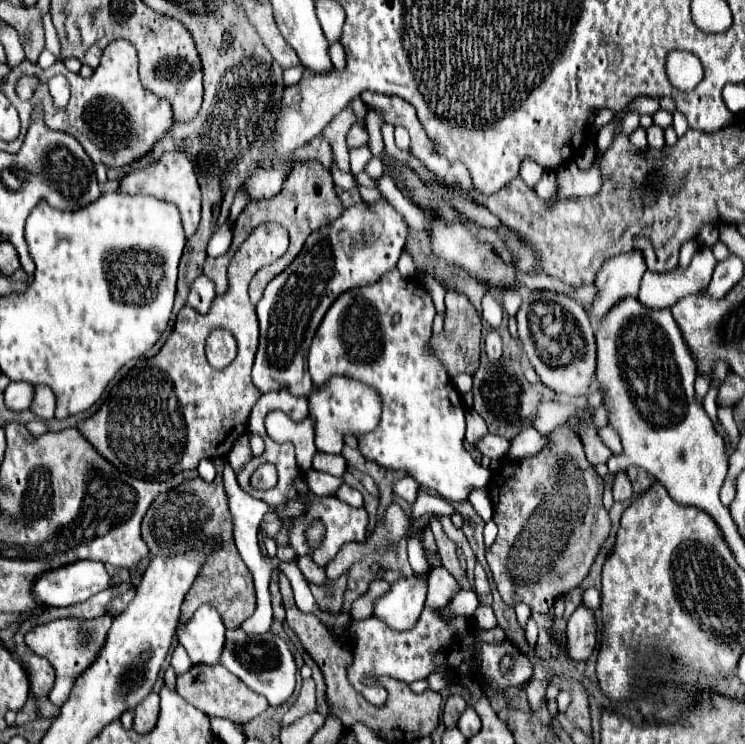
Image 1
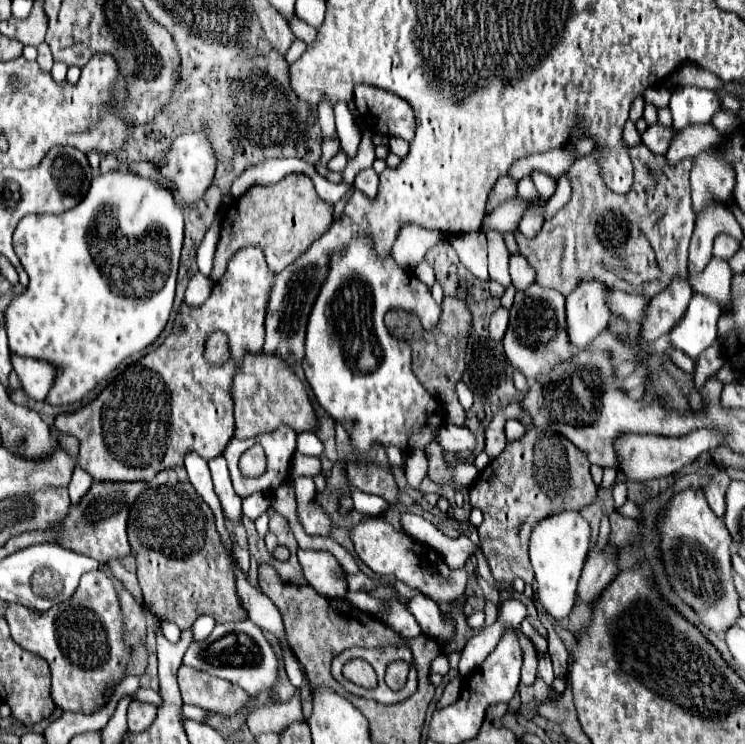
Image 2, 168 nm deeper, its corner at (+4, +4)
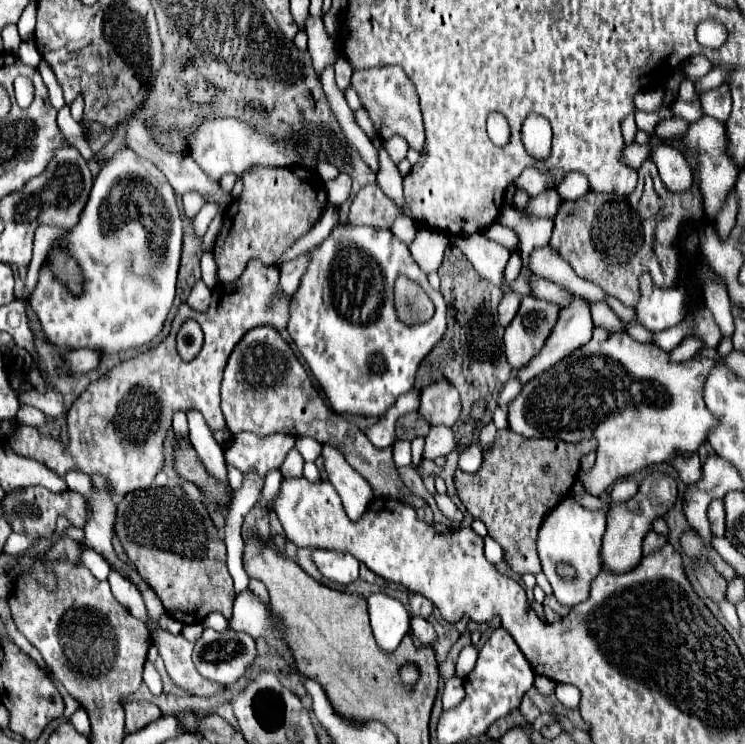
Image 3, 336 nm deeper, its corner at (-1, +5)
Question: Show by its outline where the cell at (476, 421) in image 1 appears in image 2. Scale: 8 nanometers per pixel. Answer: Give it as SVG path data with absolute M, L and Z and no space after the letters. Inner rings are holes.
M445 297L441 323L433 331L421 331L418 318L401 309L391 309L385 315L384 322L393 335L397 337L403 335L409 341L413 349L413 373L419 379L419 383L429 393L433 393L433 397L439 397L439 403L445 411L445 419L451 423L463 425L465 411L457 401L455 387L461 381L465 371L465 347L467 347L467 337L471 329L471 315L465 309L465 303L461 303L457 297Z

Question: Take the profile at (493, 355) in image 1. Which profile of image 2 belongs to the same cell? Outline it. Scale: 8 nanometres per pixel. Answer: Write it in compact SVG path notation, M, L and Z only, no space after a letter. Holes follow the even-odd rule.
M497 307L491 315L491 325L489 325L489 333L493 339L501 341L507 329L507 319L509 319L509 311L505 307Z

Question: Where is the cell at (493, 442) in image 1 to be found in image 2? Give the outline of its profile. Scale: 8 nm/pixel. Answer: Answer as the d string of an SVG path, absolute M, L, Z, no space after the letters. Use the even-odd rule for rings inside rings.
M443 421L443 425L435 431L435 439L447 453L475 449L475 435L467 427L459 427L449 421Z

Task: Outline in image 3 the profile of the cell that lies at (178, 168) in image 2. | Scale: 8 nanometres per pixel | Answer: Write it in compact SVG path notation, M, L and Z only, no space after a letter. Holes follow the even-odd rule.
M218 118L214 122L204 122L188 138L186 150L192 156L192 160L202 168L202 172L206 172L206 176L210 180L220 180L226 172L234 172L234 174L242 176L250 166L256 166L256 164L260 164L260 166L294 166L294 164L298 164L296 152L270 142L270 138L262 130L256 130L236 118Z

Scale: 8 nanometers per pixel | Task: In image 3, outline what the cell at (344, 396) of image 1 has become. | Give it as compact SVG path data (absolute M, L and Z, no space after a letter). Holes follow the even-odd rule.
M296 438L296 450L306 462L314 462L322 452L322 444L318 444L314 438Z

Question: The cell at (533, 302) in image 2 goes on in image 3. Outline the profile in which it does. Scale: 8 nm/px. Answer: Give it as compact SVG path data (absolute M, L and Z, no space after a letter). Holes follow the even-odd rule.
M534 296L520 300L520 310L504 332L506 358L514 370L528 366L534 354L542 350L548 334L554 330L560 310L558 304Z

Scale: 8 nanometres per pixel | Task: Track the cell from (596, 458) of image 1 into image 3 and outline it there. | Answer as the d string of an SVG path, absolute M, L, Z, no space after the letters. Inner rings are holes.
M596 326L588 344L522 386L522 392L510 404L508 428L526 438L546 436L566 442L580 442L594 436L598 440L596 464L590 472L580 472L578 480L586 484L592 496L600 496L616 480L632 476L646 466L668 462L674 454L690 454L706 442L706 434L710 434L714 422L718 422L718 418L706 410L702 398L702 386L714 366L716 360L710 358L674 364L658 346L640 344L628 334L614 334Z

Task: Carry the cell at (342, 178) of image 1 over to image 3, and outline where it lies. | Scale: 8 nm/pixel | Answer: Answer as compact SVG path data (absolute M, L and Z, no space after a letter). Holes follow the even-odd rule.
M308 18L306 22L306 34L308 34L308 52L314 62L314 70L318 78L322 76L326 66L334 66L338 60L336 52L336 40L326 32L324 22L318 18Z

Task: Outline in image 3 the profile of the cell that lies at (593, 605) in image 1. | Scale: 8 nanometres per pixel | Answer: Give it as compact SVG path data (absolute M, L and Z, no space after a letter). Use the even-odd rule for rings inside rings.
M624 478L624 480L618 480L614 486L612 486L612 492L610 492L610 502L612 504L618 504L618 502L626 502L626 498L632 498L636 494L638 486L632 478Z

